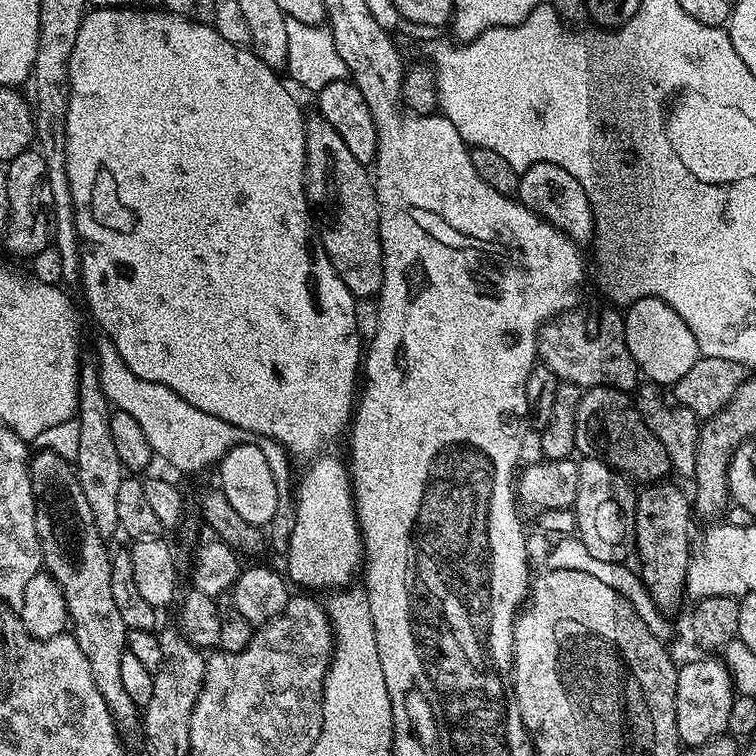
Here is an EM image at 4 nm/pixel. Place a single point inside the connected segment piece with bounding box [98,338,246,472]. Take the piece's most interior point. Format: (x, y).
(180, 434)

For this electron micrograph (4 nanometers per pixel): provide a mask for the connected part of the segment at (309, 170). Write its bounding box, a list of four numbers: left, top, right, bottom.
[304,114,384,297]

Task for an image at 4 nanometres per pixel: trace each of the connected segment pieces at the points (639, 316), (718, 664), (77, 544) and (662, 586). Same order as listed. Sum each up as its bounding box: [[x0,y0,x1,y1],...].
[[623,298,701,386],[676,659,733,748],[30,452,138,729],[635,482,690,613]]

